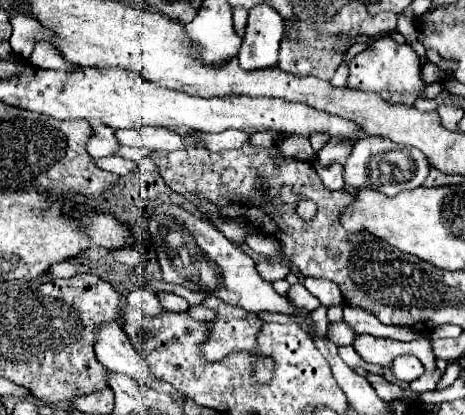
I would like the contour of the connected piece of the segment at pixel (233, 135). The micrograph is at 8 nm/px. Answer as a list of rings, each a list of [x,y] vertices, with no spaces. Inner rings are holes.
[[[225,130],[219,134],[197,134],[197,140],[207,150],[221,152],[221,150],[231,150],[231,148],[241,148],[249,140],[249,134],[243,130]]]

